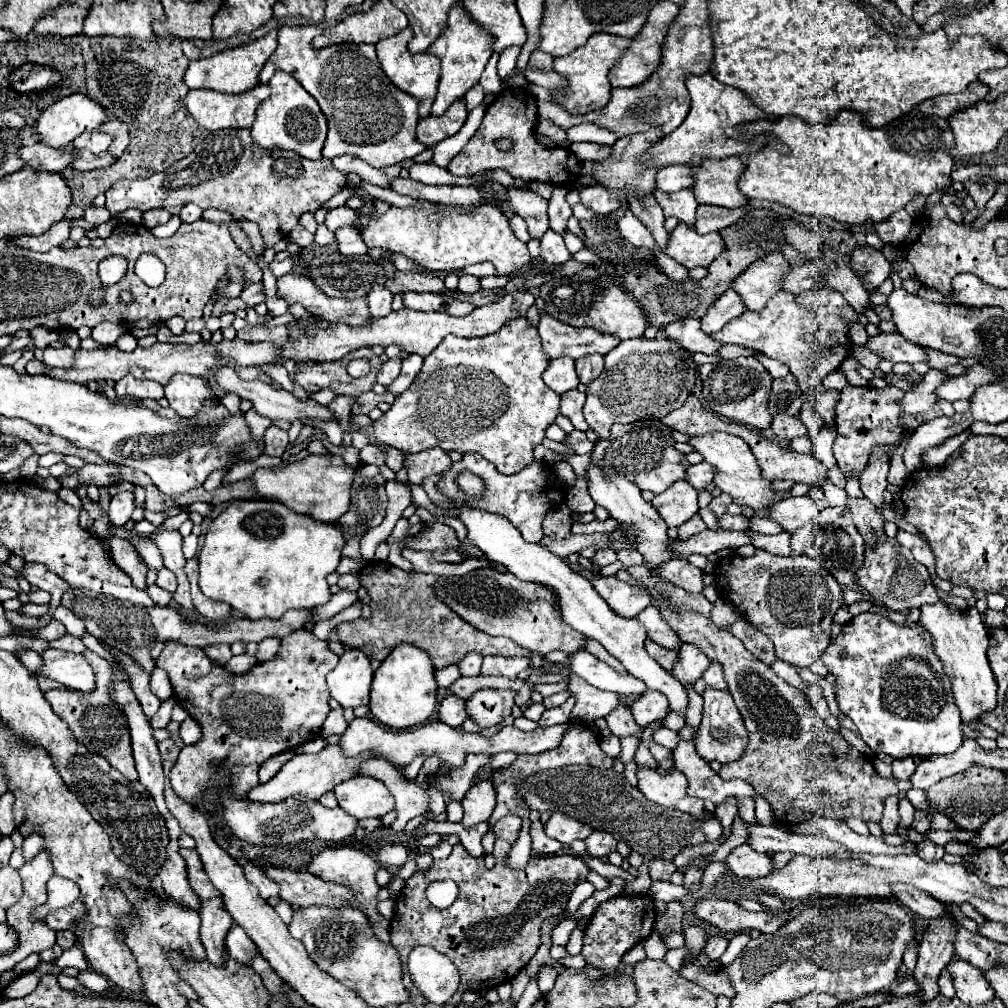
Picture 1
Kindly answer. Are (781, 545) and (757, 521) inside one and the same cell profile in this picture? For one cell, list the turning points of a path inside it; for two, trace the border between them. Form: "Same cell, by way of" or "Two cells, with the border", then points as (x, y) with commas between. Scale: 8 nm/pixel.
Two cells, with the border (750, 532), (754, 531), (765, 535), (776, 535), (779, 534), (782, 530)

